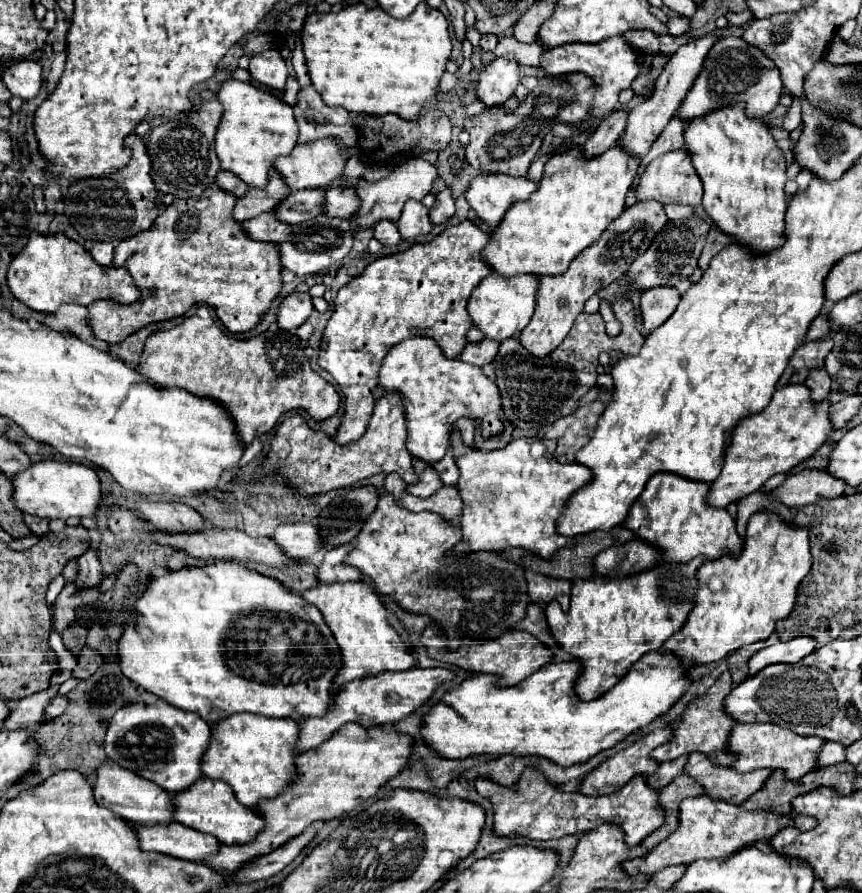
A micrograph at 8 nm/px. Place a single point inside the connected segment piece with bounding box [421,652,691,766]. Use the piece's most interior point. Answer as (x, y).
(541, 716)

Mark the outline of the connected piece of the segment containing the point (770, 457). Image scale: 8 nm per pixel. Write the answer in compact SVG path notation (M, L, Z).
M787 384L785 388L775 390L769 406L761 414L747 416L745 422L737 422L731 446L725 450L723 470L707 494L709 506L725 508L739 502L741 498L761 490L771 476L779 472L787 474L791 468L813 456L831 432L829 404L831 402L825 400L823 404L813 406L807 386Z

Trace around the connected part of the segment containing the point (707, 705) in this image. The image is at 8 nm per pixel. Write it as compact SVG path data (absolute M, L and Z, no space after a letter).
M723 672L715 684L699 698L691 700L681 716L681 720L677 722L677 728L673 728L673 738L667 742L667 744L661 744L659 748L655 748L649 756L657 762L667 762L667 760L673 760L673 758L679 758L683 754L691 754L691 752L701 752L705 754L713 764L719 764L719 766L731 766L731 762L735 762L735 756L727 752L725 748L725 742L729 738L729 732L731 732L731 726L735 724L733 718L729 718L723 710L723 700L727 698L727 694L731 692L731 674L729 672Z

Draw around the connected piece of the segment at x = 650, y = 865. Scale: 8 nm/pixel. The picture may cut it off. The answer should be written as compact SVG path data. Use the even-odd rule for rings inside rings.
M707 796L685 798L679 802L679 826L669 838L659 842L651 852L643 856L639 872L651 876L657 870L677 864L691 864L697 858L729 858L743 846L751 846L761 840L769 840L777 834L789 820L785 816L777 816L769 810L747 812L743 806L727 804L723 800L711 800Z

